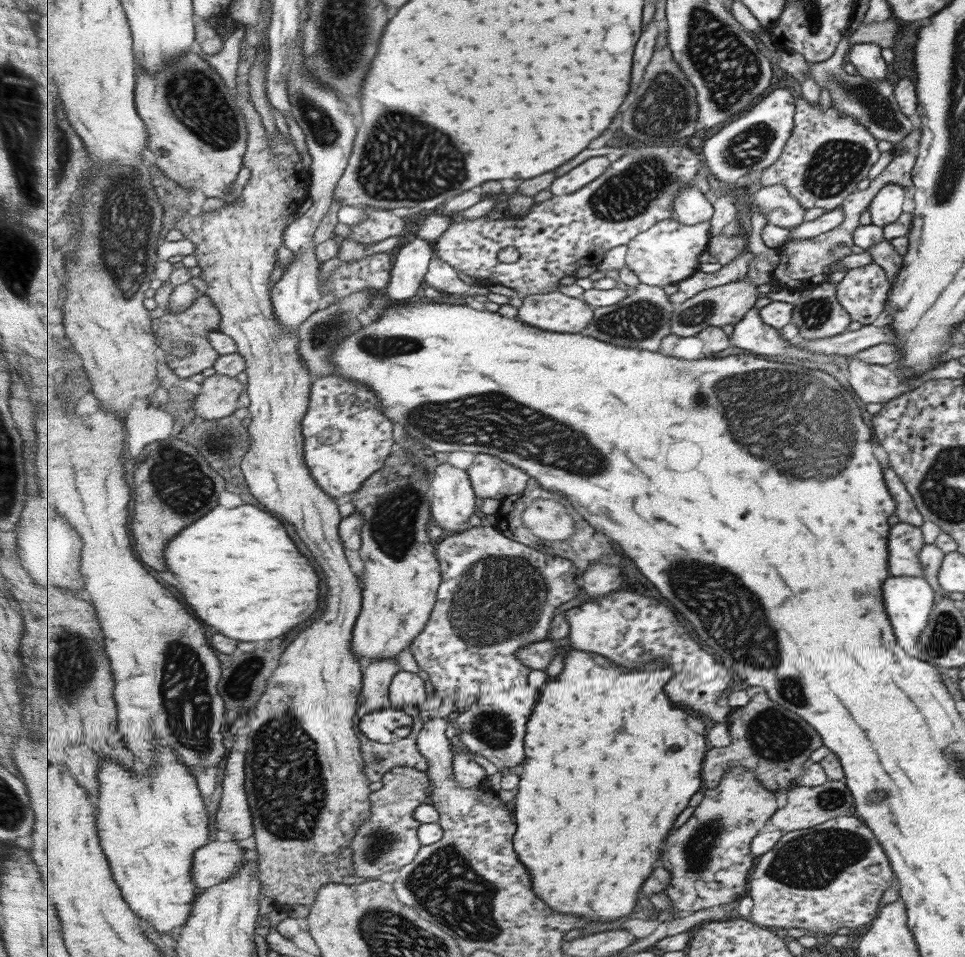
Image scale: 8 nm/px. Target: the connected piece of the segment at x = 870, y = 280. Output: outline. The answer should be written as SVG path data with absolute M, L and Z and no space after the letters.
M870 262L867 266L845 271L843 280L835 286L835 300L841 309L850 316L851 321L855 320L860 325L871 325L871 322L883 309L889 290L890 284L885 278L885 272L877 264Z

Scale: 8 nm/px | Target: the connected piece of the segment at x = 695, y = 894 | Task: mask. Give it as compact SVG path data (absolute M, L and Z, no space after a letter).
M735 766L725 773L721 785L714 789L705 789L704 799L689 824L681 826L675 834L669 836L667 844L663 846L661 860L667 870L671 870L672 885L665 890L672 900L672 906L686 913L693 913L711 907L729 904L733 900L740 900L747 894L747 880L749 870L753 868L755 856L752 853L753 839L759 830L780 810L782 802L775 797L775 791L763 787L755 773L747 771L745 766Z

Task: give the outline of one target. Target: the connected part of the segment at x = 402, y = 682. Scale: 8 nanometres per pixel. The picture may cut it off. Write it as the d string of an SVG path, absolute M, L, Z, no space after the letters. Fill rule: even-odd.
M399 671L390 686L390 699L395 709L401 709L403 706L418 708L425 702L425 680L415 672Z

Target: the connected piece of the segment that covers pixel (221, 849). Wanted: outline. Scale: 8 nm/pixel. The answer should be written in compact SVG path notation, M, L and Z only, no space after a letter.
M209 841L197 850L192 879L199 889L209 889L227 882L244 864L245 848L239 842Z

